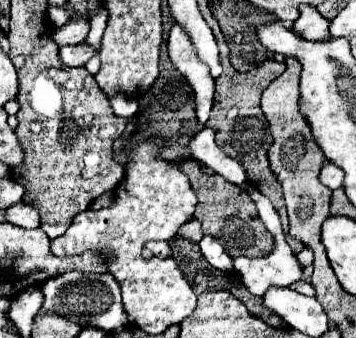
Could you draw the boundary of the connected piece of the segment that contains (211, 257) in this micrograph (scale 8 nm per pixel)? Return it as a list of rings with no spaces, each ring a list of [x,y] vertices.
[[[203,237],[203,239],[199,241],[199,247],[201,247],[203,257],[205,257],[215,269],[233,271],[233,259],[225,253],[225,249],[219,245],[217,239],[213,239],[213,237]]]

